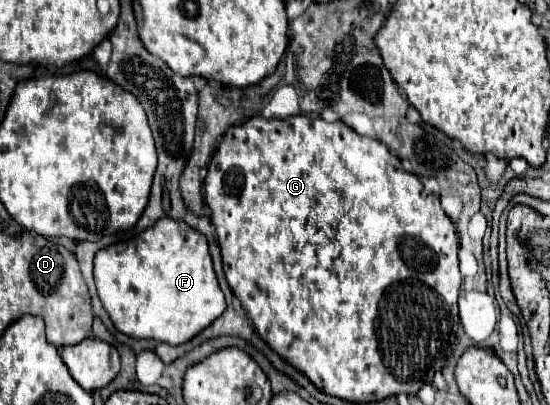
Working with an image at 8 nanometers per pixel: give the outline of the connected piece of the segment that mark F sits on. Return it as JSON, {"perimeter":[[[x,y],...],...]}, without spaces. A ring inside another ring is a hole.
{"perimeter":[[[157,219],[155,225],[147,227],[143,233],[139,233],[135,239],[129,239],[129,241],[119,241],[119,243],[113,243],[105,249],[99,249],[95,253],[95,285],[97,285],[97,293],[99,293],[99,299],[105,307],[105,311],[109,313],[115,329],[119,329],[121,333],[129,335],[129,337],[135,337],[135,339],[157,339],[157,341],[165,341],[169,345],[181,345],[189,339],[193,339],[201,329],[205,329],[207,325],[211,325],[223,311],[225,311],[225,297],[219,289],[219,283],[217,283],[217,277],[215,277],[215,271],[213,271],[213,263],[211,263],[211,255],[209,255],[209,249],[207,249],[207,239],[205,235],[201,235],[199,231],[195,231],[193,227],[189,227],[187,223],[181,223],[181,221],[175,221],[175,219]]]}

